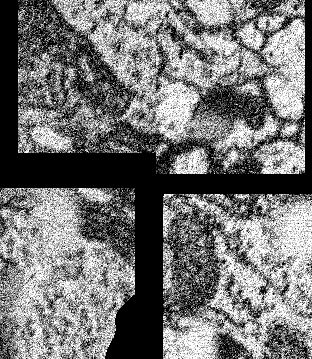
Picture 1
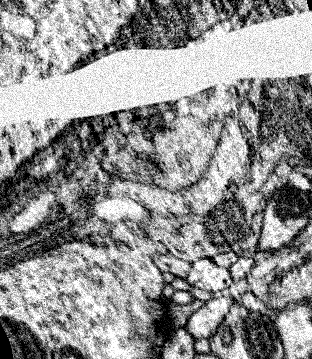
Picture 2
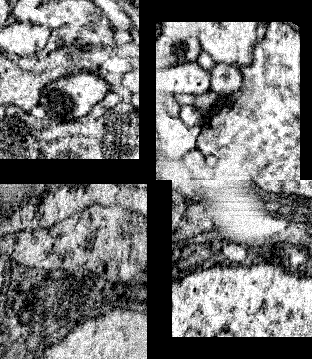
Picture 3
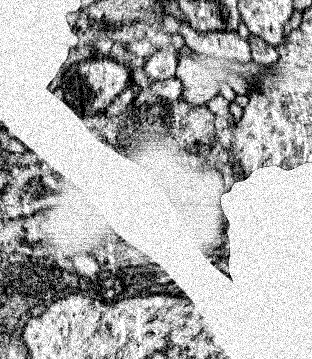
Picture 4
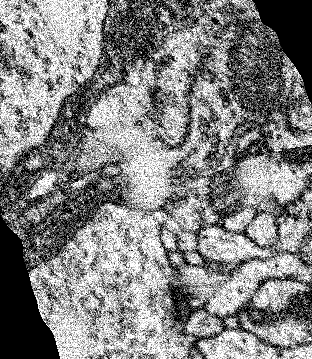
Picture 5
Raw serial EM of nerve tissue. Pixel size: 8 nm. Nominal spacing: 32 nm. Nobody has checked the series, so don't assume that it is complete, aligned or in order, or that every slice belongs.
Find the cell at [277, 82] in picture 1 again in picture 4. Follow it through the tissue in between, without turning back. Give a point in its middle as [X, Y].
[227, 47]

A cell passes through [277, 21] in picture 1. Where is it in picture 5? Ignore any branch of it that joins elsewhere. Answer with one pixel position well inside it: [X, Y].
[235, 221]

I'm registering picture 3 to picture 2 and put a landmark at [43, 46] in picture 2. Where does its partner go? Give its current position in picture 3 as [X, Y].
[190, 315]

